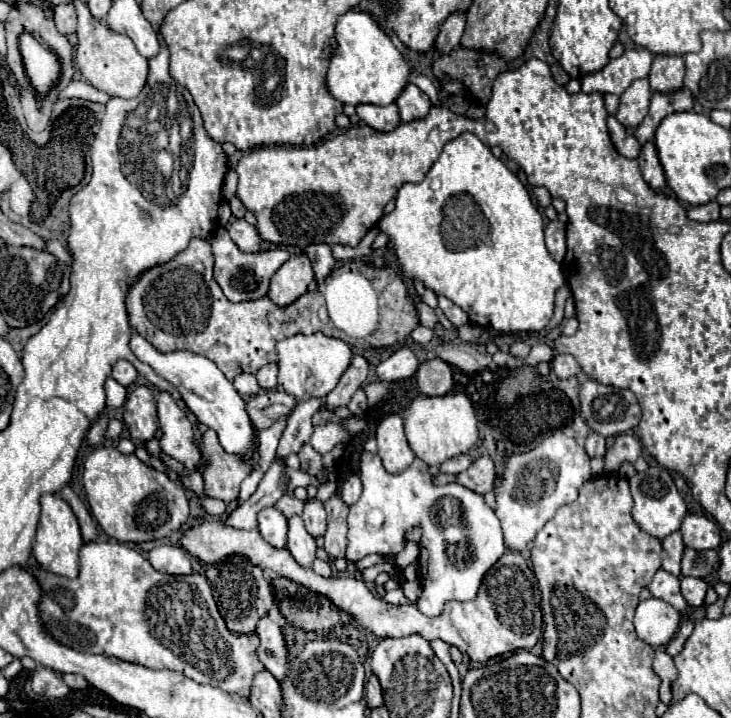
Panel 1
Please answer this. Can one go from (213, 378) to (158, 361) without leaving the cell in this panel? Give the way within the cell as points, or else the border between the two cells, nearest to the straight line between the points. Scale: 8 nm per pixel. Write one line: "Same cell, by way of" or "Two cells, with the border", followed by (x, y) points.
Same cell, by way of (211, 380)

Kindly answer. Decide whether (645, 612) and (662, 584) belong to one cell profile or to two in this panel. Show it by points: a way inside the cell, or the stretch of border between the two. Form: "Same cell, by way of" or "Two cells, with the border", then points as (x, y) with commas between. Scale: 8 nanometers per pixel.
Two cells, with the border (652, 596), (670, 603), (677, 611), (684, 614)

